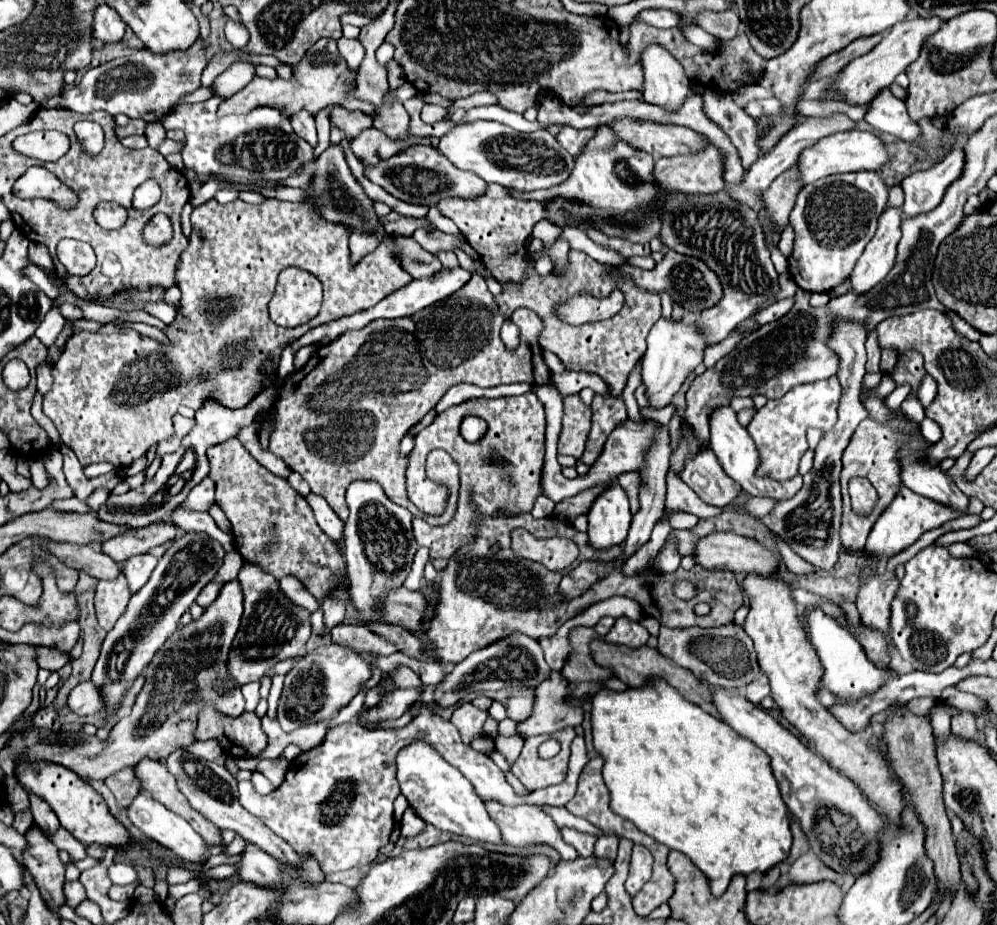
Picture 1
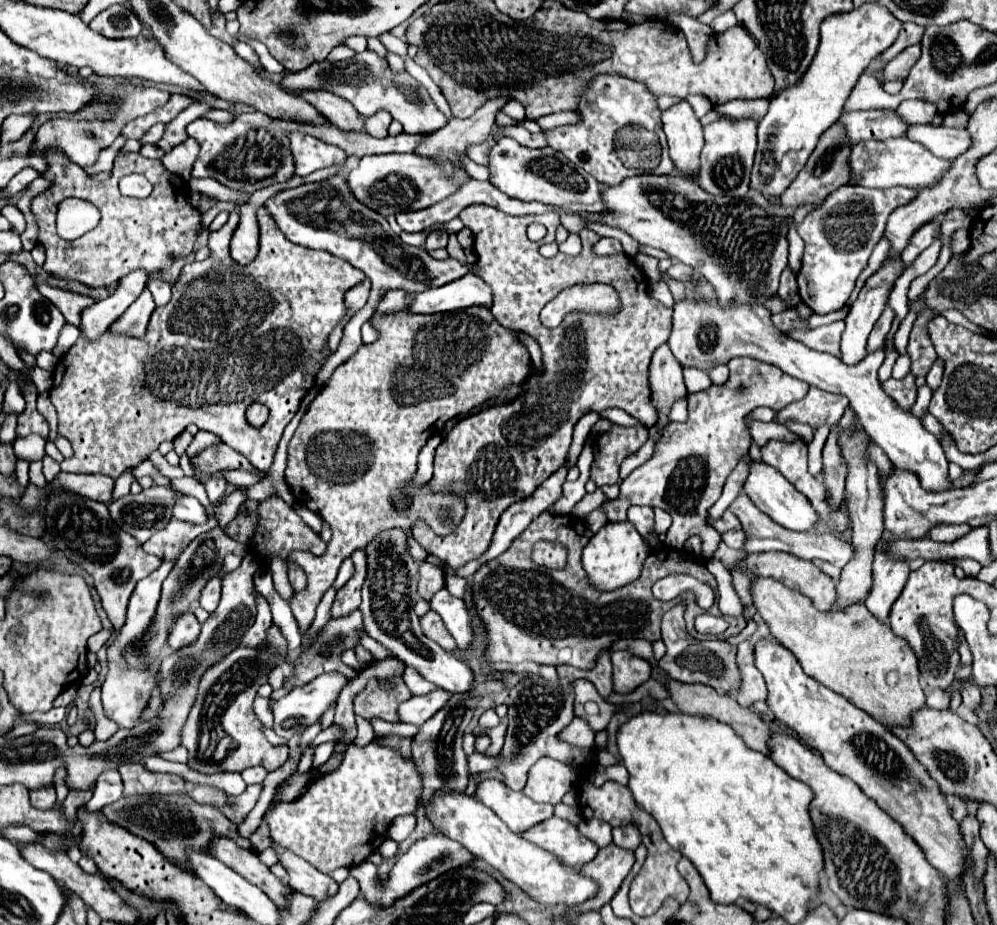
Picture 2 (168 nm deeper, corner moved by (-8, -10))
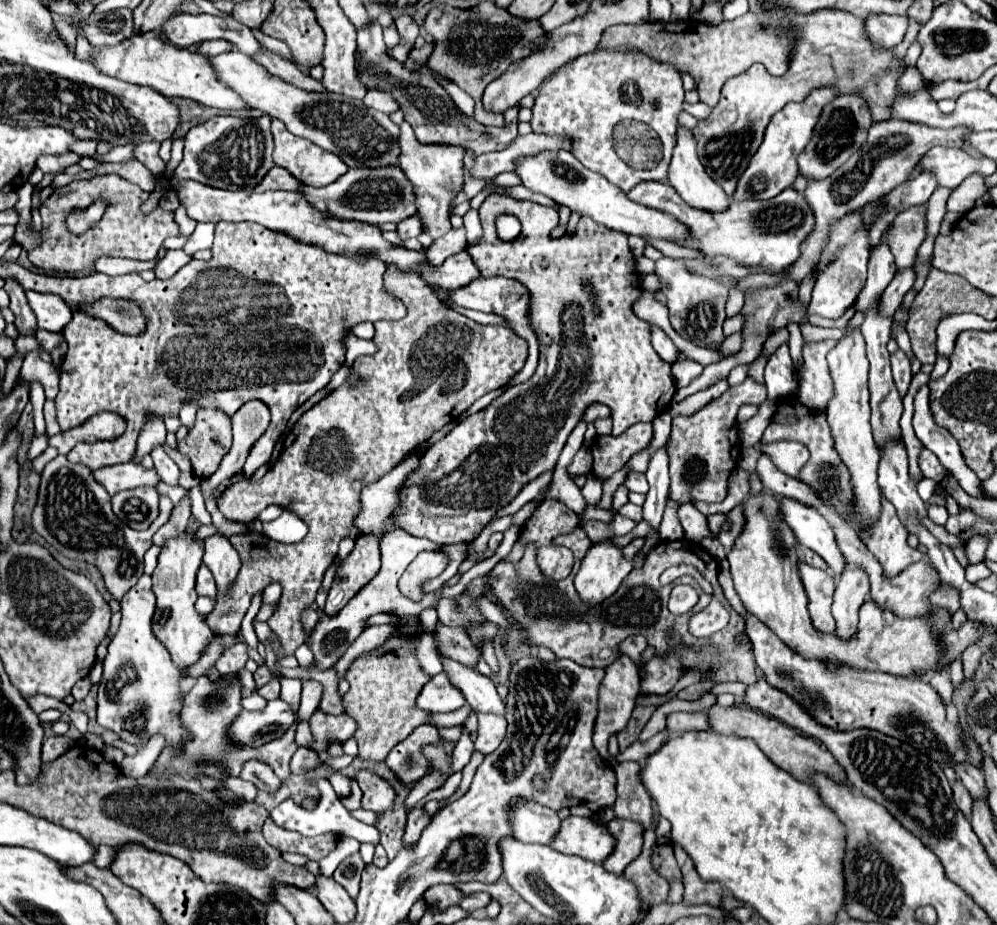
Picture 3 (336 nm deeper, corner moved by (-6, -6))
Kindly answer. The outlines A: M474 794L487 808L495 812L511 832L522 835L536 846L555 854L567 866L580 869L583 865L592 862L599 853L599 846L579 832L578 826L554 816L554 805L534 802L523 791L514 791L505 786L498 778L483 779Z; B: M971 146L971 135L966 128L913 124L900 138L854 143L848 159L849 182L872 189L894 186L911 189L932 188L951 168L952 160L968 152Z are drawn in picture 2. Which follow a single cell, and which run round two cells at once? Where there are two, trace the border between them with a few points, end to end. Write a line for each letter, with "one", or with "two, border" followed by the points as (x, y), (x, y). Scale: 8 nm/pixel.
A: two, border (553, 816), (541, 821), (537, 825), (533, 825), (521, 834)
B: two, border (904, 136), (917, 141), (936, 156), (951, 161)

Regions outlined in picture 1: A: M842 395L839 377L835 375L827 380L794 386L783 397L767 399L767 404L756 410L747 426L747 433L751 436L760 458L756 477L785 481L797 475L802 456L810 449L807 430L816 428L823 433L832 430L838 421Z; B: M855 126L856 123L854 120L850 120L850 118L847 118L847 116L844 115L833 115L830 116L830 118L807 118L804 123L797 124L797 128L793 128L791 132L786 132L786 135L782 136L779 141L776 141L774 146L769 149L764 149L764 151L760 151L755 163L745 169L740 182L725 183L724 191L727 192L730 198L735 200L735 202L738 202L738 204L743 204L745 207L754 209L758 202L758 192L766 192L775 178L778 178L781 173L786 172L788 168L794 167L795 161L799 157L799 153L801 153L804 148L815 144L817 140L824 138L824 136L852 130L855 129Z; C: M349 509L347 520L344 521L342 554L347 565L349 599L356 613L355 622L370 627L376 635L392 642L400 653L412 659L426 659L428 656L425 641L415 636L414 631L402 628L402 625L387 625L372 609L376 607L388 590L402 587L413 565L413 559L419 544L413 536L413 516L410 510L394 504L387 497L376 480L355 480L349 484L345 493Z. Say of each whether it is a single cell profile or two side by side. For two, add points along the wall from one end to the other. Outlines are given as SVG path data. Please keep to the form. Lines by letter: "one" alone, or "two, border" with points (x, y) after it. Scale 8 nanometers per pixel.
A: one
B: one
C: one

